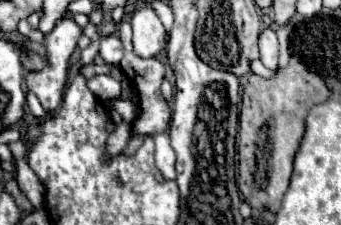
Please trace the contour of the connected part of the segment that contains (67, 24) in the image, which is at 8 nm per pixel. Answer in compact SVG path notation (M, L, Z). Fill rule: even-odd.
M64 16L64 22L56 22L54 30L46 38L48 66L42 72L28 72L26 86L38 96L44 110L52 112L62 102L62 92L68 76L68 58L76 48L82 28L72 22L70 16Z

